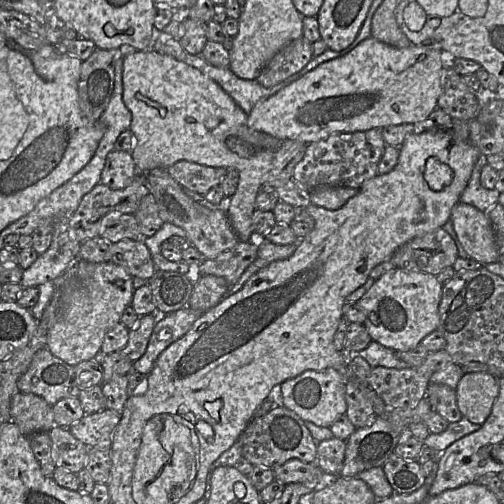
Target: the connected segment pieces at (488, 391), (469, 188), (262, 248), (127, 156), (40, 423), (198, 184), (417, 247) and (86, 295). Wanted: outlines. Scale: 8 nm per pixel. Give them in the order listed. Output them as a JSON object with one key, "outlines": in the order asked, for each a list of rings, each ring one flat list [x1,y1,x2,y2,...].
{"outlines":[[[468,372,461,377,455,390,462,416,473,424,482,425,499,394,499,378,487,372]],[[481,155,474,165,471,177,460,196,460,201,472,205,477,209,488,212,495,204,498,203,500,192,496,189,486,189,480,183,482,168,486,165,485,155]],[[262,238,258,244,258,255,256,260,245,270,238,282,230,287,223,295,223,299,237,292,247,282,247,280,257,271,266,267,268,264,289,258,295,251,296,245,274,244]],[[114,149,107,155,100,182,114,190,123,189,131,184,138,172,130,152]],[[20,391,11,400,10,419,25,435,48,432,55,426,52,406,35,394]],[[179,161,166,168,168,174,185,190,200,195,218,186,226,176,223,167,210,167,189,161]],[[442,227,416,237,399,247,391,257,395,267,438,275,458,258,457,246]],[[79,259,57,279,52,281,55,292,41,319,46,321,46,348,57,358,74,367,80,362,93,360,100,352,105,334,120,322,125,308,131,304,134,287,133,277,125,268,112,262,95,263]]]}

